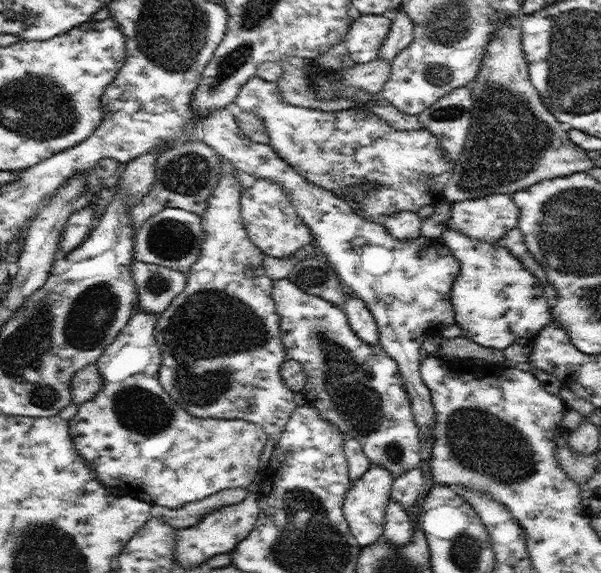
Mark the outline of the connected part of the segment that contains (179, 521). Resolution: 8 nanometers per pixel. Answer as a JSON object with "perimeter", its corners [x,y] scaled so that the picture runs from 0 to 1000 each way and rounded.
{"perimeter":[[[404,850],[378,852],[338,873],[309,876],[298,887],[253,881],[251,897],[291,921],[314,921],[328,914],[338,901],[344,901],[349,894],[368,887],[374,880],[398,880],[403,873],[408,873],[413,860],[413,853]]]}

